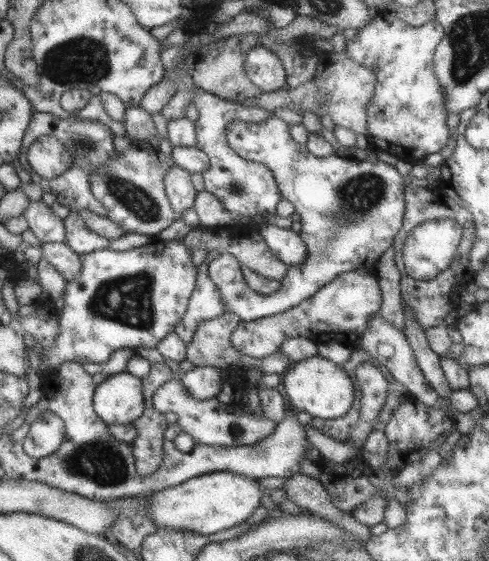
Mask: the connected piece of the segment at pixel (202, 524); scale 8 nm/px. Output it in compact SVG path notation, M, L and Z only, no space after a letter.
M217 470L153 493L145 506L147 516L159 529L189 530L207 536L246 522L255 509L262 506L261 497L263 487L258 479L229 470Z

